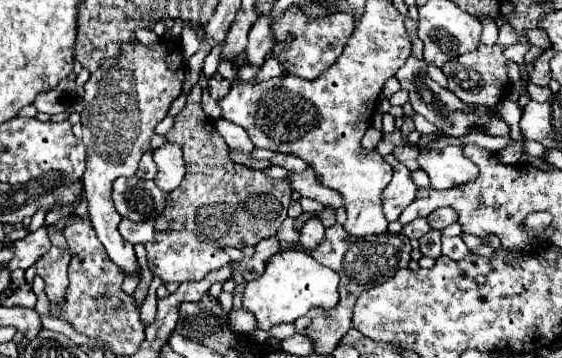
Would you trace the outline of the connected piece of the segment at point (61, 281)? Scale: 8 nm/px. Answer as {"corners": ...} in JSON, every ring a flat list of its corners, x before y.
{"corners":[[52,247,36,261,36,273,44,279,44,291,50,301,50,309,54,305,62,305,66,301,66,273,70,263,70,251]]}

